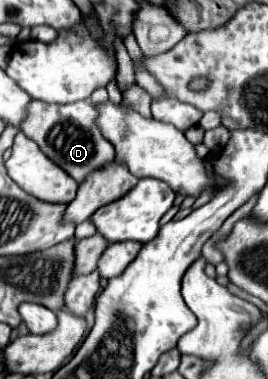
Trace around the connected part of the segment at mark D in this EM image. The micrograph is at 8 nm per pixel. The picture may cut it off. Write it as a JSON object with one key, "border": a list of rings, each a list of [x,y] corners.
{"border":[[[32,101],[28,107],[28,117],[22,123],[22,131],[42,149],[48,159],[62,167],[72,179],[82,183],[90,173],[106,167],[114,161],[114,147],[102,137],[94,123],[96,111],[88,101],[78,101],[70,105],[50,105],[44,101]]]}

